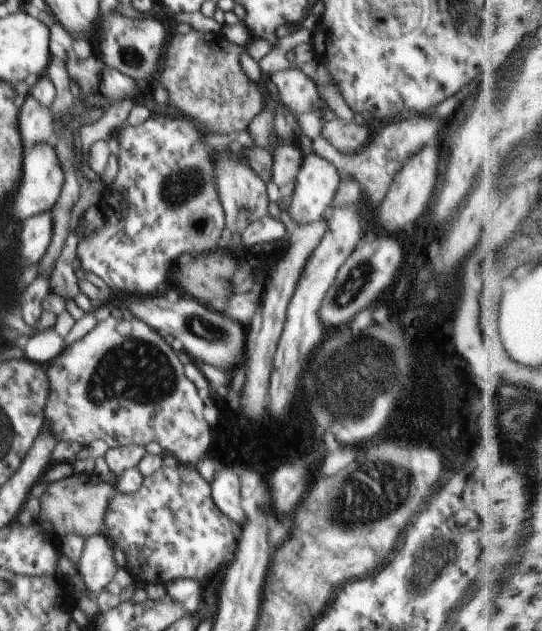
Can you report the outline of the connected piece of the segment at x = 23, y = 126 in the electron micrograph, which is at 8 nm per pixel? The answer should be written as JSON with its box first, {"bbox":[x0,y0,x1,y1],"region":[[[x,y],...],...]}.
{"bbox":[18,94,54,145],"region":[[[28,94],[20,108],[20,119],[18,119],[22,141],[30,145],[50,141],[54,133],[54,120],[50,107],[40,105],[32,95]]]}

